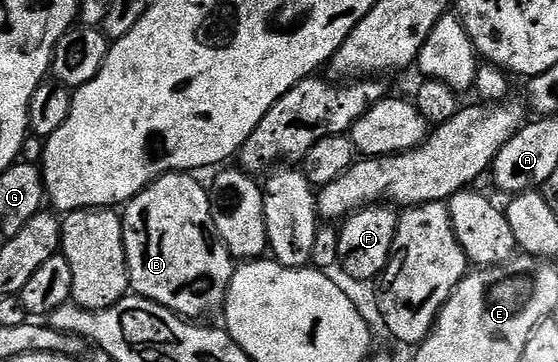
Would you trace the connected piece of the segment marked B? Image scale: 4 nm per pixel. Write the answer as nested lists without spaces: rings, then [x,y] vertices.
[[[164,173],[157,180],[145,188],[139,195],[135,195],[133,200],[124,206],[121,222],[123,223],[123,243],[125,244],[125,254],[127,255],[127,267],[129,268],[129,288],[138,297],[146,297],[163,307],[167,307],[173,313],[178,313],[180,317],[186,319],[205,319],[208,313],[213,313],[222,308],[225,303],[225,296],[229,290],[229,284],[233,278],[235,268],[235,258],[227,251],[223,239],[215,231],[215,219],[211,215],[211,203],[209,202],[208,188],[196,181],[196,176],[189,173]]]

